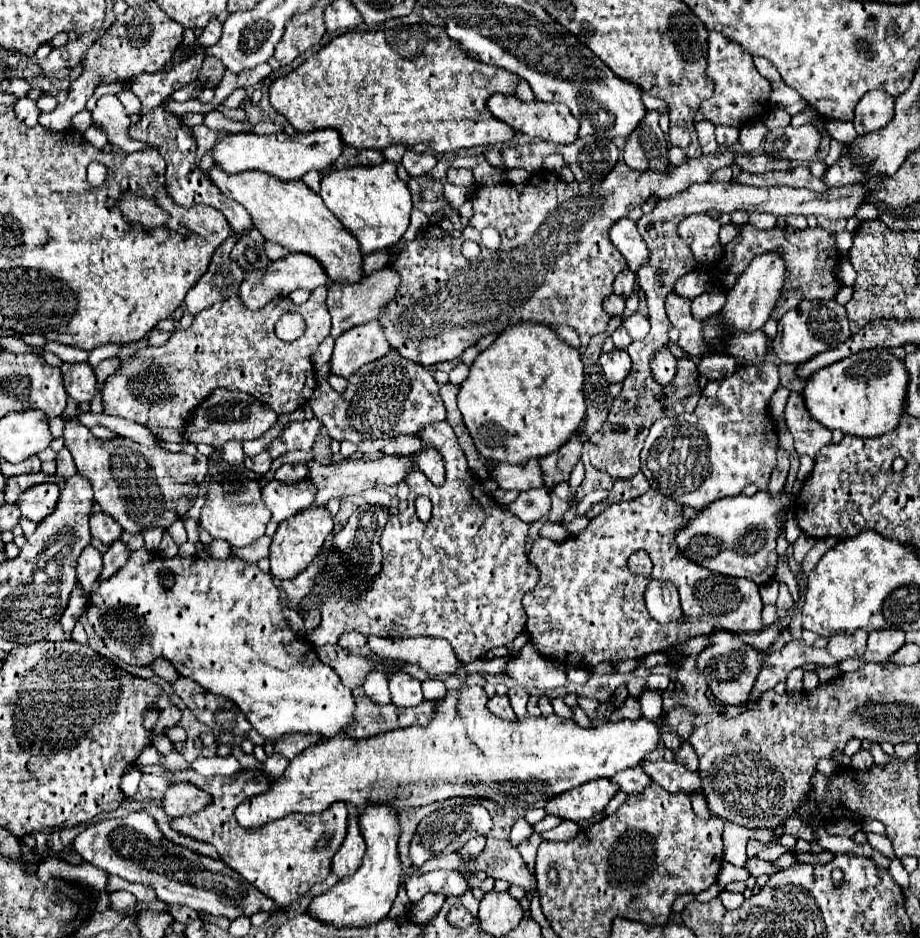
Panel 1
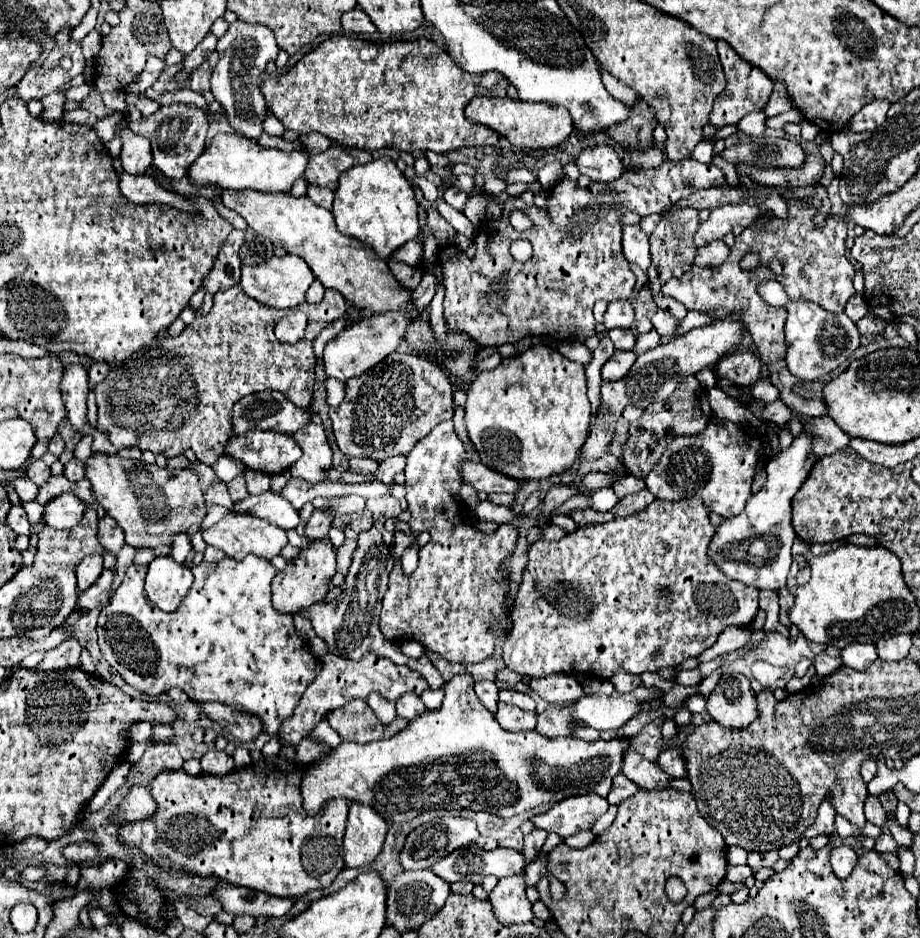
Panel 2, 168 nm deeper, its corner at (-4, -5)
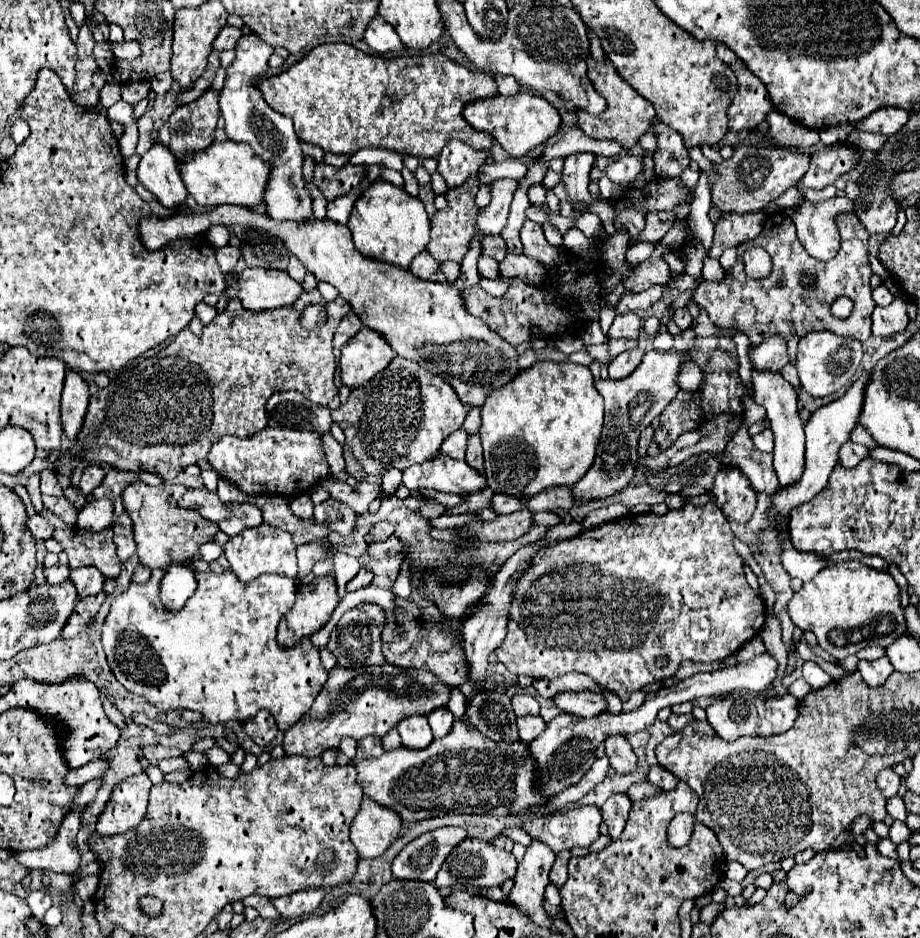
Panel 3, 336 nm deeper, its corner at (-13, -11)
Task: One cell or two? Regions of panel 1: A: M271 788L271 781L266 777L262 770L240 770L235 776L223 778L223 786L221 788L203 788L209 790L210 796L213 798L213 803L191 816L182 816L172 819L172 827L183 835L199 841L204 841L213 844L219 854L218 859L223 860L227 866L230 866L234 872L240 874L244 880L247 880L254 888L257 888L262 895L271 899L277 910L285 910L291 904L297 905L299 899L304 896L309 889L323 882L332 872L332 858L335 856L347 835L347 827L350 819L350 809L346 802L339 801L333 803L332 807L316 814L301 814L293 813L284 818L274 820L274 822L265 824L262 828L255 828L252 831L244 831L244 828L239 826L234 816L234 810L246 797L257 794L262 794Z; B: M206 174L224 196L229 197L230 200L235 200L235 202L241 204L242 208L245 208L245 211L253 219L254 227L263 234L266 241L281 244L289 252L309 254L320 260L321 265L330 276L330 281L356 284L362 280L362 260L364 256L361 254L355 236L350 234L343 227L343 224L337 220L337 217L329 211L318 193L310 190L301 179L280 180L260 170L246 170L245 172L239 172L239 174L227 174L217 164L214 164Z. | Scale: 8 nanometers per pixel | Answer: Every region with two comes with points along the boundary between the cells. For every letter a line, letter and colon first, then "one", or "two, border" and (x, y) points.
A: one
B: one

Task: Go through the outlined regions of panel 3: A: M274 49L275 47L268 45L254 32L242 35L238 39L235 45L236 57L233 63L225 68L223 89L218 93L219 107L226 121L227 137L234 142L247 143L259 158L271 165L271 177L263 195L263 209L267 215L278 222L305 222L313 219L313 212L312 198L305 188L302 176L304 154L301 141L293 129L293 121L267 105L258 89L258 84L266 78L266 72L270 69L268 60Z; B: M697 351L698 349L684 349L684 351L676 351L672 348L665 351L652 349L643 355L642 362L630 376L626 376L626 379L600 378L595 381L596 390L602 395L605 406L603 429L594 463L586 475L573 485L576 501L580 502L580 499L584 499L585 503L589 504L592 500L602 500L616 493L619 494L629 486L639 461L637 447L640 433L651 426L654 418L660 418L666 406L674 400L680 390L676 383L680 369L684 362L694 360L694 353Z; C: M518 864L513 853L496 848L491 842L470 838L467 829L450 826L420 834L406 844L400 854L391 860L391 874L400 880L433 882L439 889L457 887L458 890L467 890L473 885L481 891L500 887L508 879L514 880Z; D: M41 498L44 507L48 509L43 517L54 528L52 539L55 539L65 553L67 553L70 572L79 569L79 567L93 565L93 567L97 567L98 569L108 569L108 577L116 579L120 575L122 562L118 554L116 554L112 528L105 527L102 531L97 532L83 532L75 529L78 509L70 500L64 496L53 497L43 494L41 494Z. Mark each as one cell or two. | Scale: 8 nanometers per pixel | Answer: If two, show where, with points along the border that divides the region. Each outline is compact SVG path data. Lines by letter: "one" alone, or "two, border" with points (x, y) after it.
A: one
B: one
C: two, border (469, 838), (463, 839), (445, 857), (435, 874), (433, 882)
D: two, border (48, 511), (50, 510), (66, 523), (74, 526)

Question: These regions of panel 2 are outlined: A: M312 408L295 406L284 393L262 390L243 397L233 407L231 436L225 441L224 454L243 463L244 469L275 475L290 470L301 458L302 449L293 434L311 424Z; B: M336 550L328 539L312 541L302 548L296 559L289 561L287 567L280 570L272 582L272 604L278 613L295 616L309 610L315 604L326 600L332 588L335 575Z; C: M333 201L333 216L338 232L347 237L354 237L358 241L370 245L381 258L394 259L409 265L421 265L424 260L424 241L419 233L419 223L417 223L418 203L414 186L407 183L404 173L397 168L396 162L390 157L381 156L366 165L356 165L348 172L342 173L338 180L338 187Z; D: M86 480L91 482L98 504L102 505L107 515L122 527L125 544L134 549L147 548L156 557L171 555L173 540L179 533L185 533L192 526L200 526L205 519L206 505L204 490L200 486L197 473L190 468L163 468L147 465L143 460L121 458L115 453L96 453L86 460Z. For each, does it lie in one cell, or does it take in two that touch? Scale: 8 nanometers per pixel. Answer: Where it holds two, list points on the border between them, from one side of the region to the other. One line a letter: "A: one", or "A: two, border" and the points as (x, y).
A: two, border (292, 434), (271, 429), (249, 428), (231, 435)
B: one
C: two, border (416, 236), (407, 240), (391, 256), (392, 258)
D: one

